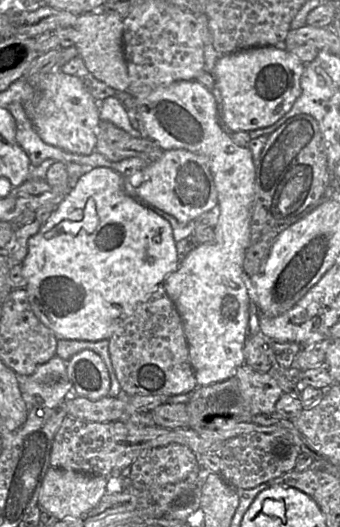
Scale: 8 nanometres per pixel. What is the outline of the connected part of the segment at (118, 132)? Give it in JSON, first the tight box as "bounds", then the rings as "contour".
{"bounds":[95,121,164,163],"contour":[[[101,121],[97,126],[95,151],[112,162],[138,157],[152,163],[160,159],[164,150],[150,138],[133,137],[111,122]]]}

